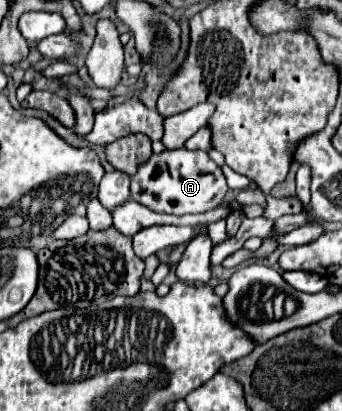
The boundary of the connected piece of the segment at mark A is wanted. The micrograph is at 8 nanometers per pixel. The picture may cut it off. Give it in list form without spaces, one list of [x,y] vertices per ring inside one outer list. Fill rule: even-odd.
[[[178,148],[164,150],[162,154],[152,152],[146,162],[138,164],[136,174],[130,176],[130,196],[142,206],[162,214],[184,216],[212,210],[224,202],[226,192],[228,184],[220,166],[216,166],[208,158],[208,154],[200,150],[192,152],[186,148]]]

